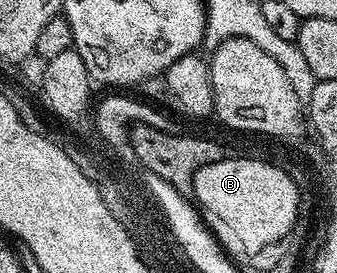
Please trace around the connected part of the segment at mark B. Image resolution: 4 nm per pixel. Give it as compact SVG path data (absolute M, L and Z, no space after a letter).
M225 158L196 170L193 199L220 223L227 224L250 254L285 241L298 216L298 192L292 178L282 168L261 158Z

